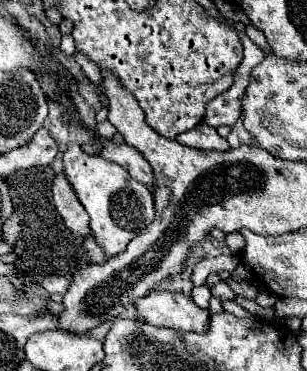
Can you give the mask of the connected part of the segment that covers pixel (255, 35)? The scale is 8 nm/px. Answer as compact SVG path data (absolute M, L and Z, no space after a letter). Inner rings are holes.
M248 26L245 28L245 33L247 36L265 53L269 54L271 51L270 46L267 43L267 40L260 30L257 30L254 27Z

